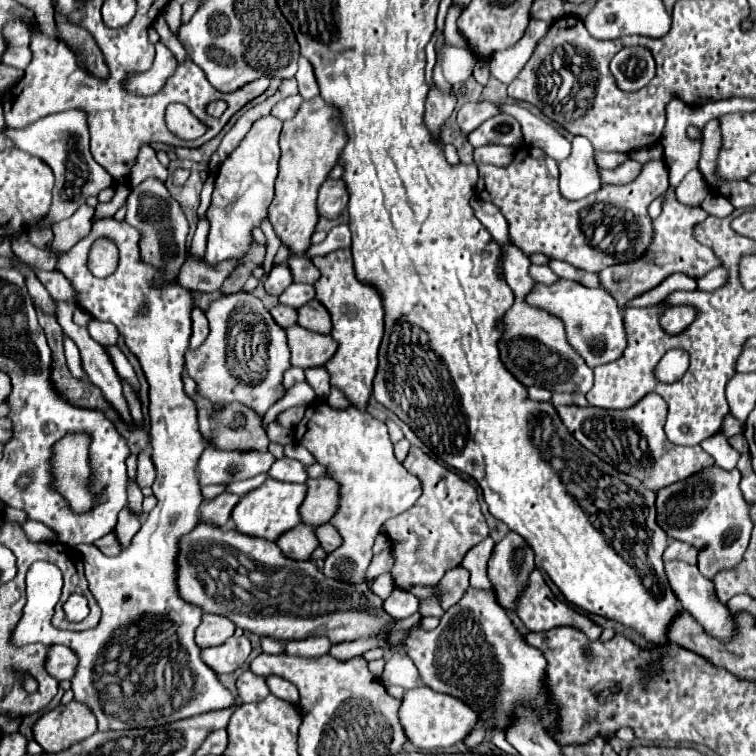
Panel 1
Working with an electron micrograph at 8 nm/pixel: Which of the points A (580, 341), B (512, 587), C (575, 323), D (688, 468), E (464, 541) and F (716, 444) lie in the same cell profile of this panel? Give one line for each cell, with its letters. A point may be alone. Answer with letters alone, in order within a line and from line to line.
A C
B
D
E
F

